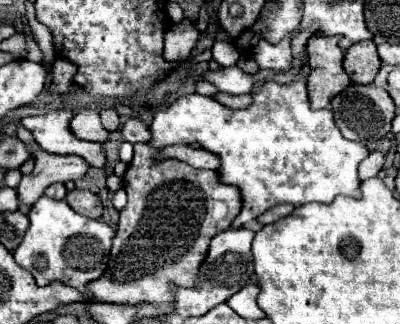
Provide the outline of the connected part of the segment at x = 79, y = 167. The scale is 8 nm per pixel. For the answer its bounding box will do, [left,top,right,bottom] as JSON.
[16,122,88,206]

